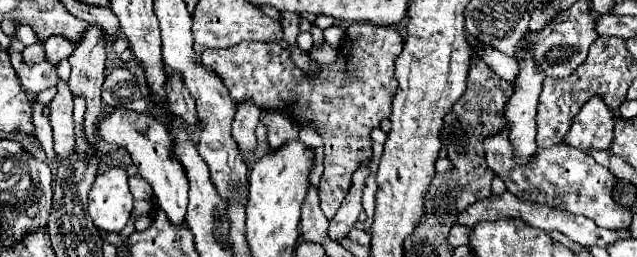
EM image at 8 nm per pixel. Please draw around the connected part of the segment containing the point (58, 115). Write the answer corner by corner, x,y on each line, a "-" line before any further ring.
58,82
58,96
50,102
50,124
54,132
54,150
60,158
74,154
74,120
72,120
72,92
68,84

